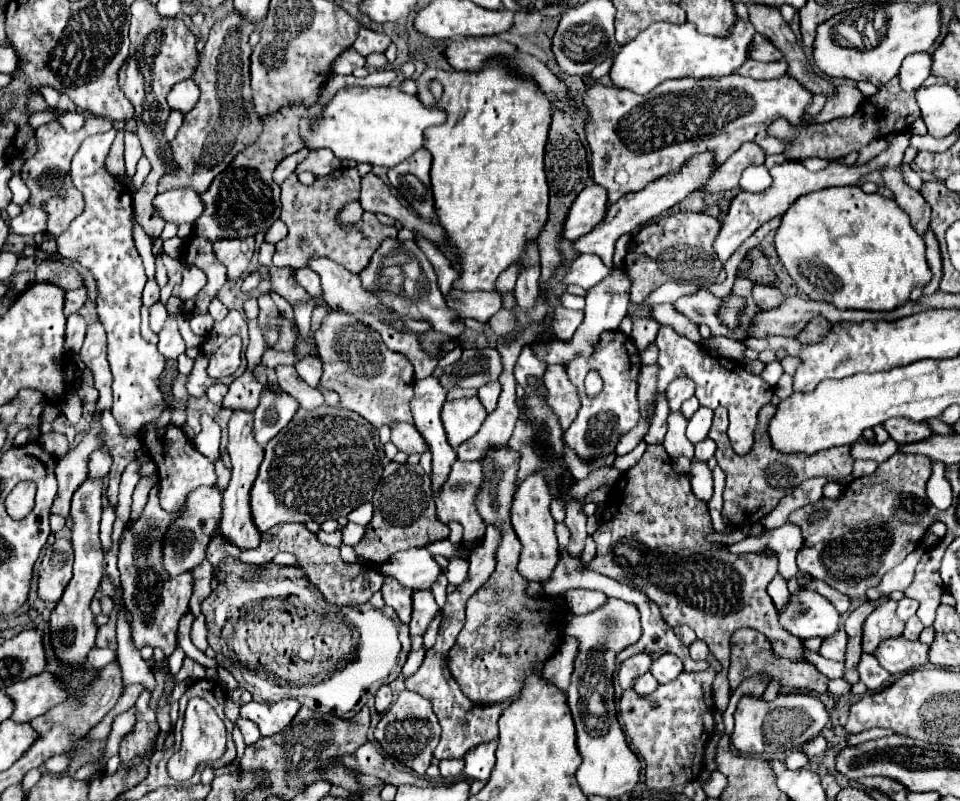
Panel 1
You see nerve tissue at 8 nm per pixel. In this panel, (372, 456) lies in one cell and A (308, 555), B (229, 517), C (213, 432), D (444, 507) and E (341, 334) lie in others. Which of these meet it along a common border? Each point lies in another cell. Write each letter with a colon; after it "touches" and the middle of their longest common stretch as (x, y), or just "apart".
A: touches (282, 523)
B: touches (249, 493)
C: apart
D: apart
E: touches (359, 415)

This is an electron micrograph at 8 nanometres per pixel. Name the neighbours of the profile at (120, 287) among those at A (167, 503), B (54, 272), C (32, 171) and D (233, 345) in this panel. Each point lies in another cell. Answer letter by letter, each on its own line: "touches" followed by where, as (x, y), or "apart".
A: touches (147, 423)
B: touches (64, 260)
C: touches (76, 151)
D: apart

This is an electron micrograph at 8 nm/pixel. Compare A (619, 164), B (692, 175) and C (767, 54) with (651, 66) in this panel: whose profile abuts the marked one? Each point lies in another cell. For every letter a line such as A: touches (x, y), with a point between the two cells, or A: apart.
A: touches (668, 79)
B: apart
C: touches (748, 46)

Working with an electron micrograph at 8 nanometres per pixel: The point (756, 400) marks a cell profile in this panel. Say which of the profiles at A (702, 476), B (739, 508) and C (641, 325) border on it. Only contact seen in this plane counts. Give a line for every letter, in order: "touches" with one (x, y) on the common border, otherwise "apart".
A: apart
B: touches (728, 427)
C: touches (658, 332)

